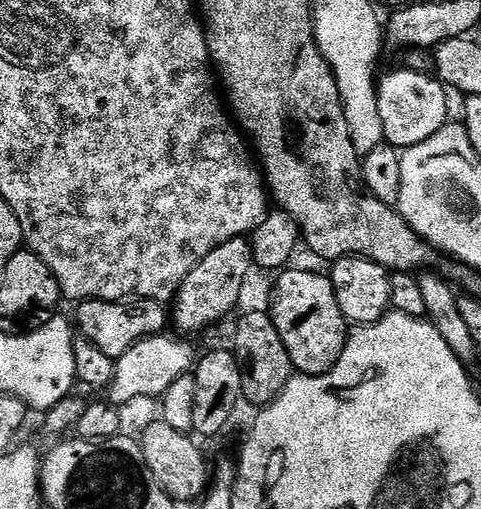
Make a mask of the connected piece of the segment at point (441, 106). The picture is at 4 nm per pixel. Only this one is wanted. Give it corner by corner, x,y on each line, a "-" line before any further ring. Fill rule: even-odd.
399,68
388,73
383,79
381,77
376,89
380,124
384,124
384,139
389,145
399,148
415,146
428,140
428,136
436,136
436,132
440,132
440,128
447,125
448,90
437,77

